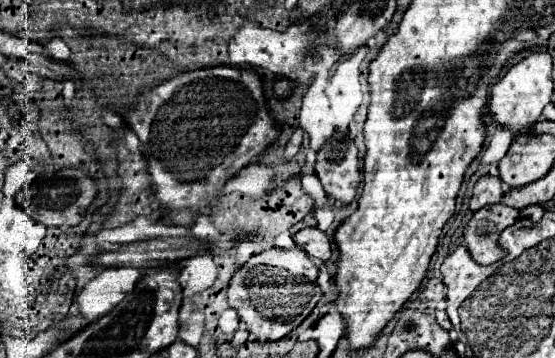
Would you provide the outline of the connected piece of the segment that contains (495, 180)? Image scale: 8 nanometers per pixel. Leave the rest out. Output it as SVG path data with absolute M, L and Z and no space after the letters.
M491 175L481 177L477 181L477 185L475 185L475 191L473 191L469 209L471 211L479 211L485 205L499 203L501 201L501 195L503 195L503 189L501 189L501 179L499 177L491 177Z

